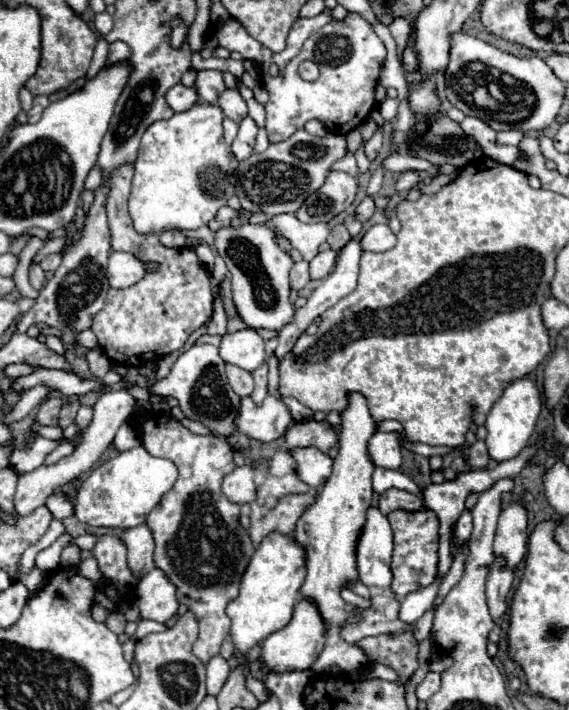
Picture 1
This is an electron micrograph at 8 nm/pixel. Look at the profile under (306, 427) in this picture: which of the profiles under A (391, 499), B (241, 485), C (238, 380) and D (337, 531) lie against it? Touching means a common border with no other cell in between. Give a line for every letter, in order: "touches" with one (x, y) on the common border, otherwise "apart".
A: apart
B: apart
C: apart
D: touches (336, 438)

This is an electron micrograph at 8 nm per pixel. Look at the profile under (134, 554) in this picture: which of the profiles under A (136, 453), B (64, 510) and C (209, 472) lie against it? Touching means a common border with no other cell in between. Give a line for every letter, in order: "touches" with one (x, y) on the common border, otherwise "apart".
A: touches (133, 527)
B: apart
C: touches (153, 541)

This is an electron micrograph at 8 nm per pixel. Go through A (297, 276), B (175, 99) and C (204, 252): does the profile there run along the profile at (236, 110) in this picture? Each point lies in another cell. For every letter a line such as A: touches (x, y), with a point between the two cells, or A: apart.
A: apart
B: apart
C: apart

